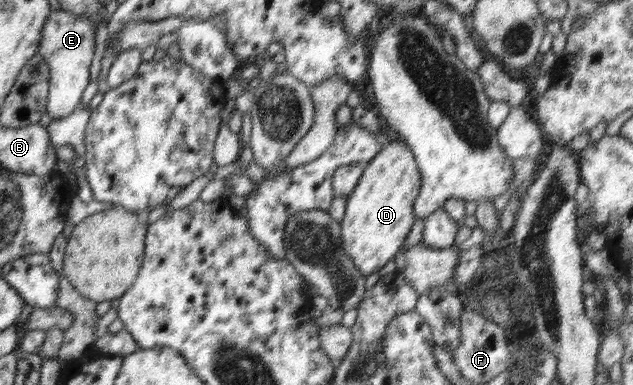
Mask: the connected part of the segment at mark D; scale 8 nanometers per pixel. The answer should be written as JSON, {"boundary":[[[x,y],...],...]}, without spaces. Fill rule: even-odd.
{"boundary":[[[391,137],[390,144],[383,148],[364,169],[355,189],[347,198],[346,210],[341,224],[341,242],[343,252],[351,258],[353,266],[365,276],[378,273],[391,259],[395,258],[400,249],[407,243],[407,234],[411,231],[416,217],[414,201],[421,187],[421,176],[417,162],[409,147],[400,138]]]}

